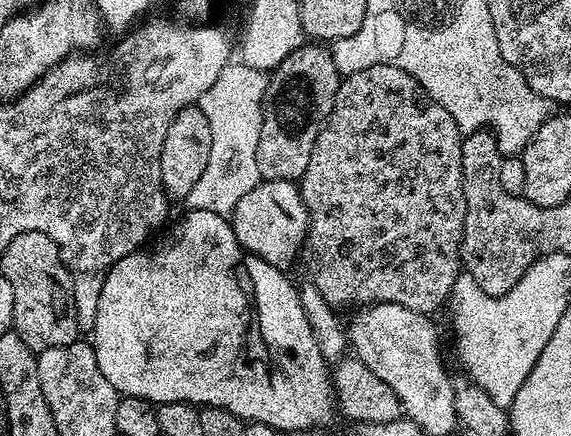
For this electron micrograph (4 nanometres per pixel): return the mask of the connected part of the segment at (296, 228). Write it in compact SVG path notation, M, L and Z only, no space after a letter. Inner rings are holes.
M261 180L254 191L246 191L238 199L230 220L238 243L247 253L258 255L270 267L285 271L291 270L295 261L297 264L308 234L308 212L297 182Z

